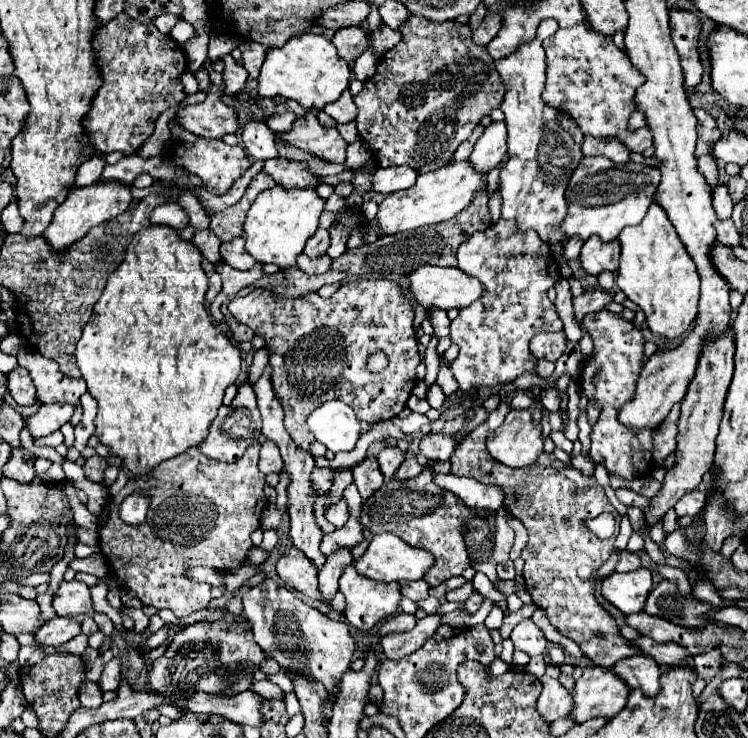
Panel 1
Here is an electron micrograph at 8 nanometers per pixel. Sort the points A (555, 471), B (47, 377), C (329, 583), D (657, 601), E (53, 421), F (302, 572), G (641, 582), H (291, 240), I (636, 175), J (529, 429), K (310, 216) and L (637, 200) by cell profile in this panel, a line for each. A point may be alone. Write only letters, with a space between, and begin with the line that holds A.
A
B
C
D
E
F
G
H K
I L
J

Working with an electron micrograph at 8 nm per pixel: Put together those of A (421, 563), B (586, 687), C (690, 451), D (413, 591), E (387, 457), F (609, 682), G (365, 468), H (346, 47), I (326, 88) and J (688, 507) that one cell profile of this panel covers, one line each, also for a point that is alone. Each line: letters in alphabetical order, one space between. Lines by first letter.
A
B F
C
D
E
G
H
I
J

